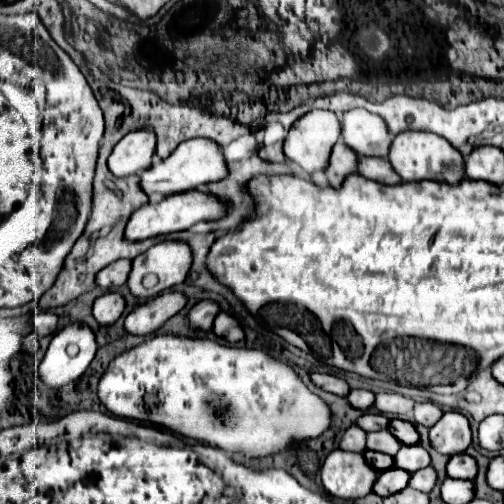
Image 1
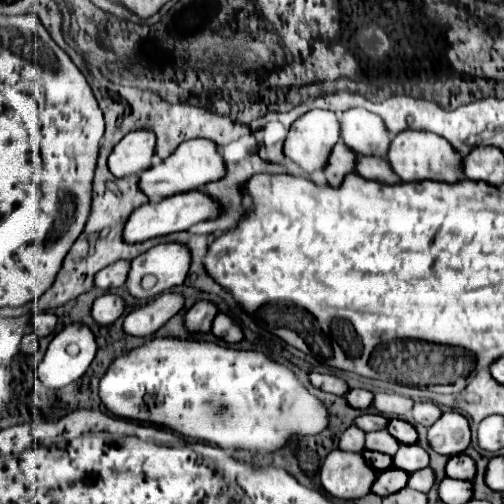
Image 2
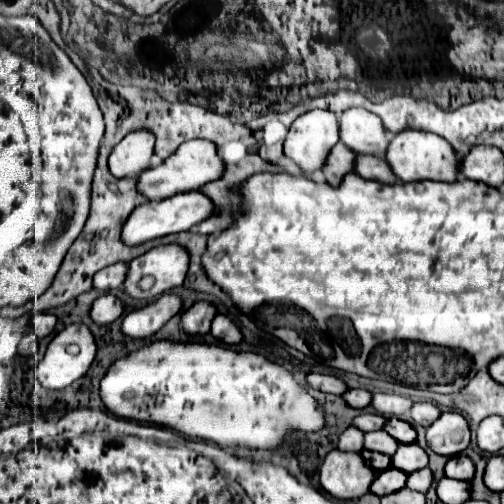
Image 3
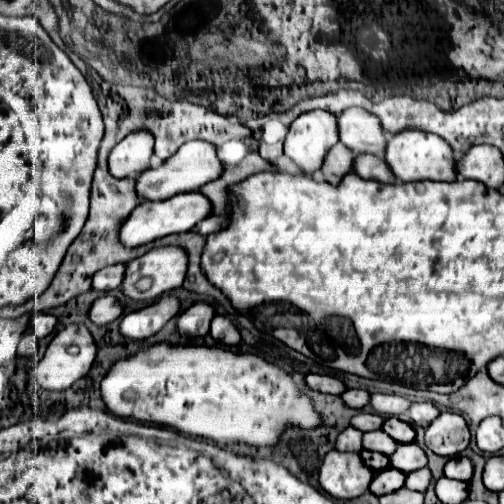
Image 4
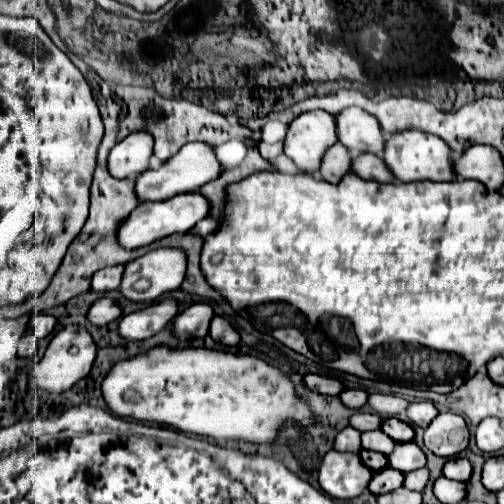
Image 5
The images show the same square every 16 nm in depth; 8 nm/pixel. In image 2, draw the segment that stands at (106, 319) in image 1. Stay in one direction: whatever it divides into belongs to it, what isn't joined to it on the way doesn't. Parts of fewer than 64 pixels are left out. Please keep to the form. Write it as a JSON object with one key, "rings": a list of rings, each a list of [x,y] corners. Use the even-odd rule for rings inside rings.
{"rings":[[[104,294],[96,298],[92,306],[92,318],[96,324],[112,324],[122,316],[122,312],[124,312],[124,302],[114,294]]]}

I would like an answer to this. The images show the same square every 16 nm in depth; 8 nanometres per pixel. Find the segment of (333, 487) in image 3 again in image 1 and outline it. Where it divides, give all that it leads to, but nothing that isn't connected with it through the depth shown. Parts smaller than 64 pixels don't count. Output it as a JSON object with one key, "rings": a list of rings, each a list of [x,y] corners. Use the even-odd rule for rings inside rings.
{"rings":[[[332,450],[322,464],[322,484],[330,496],[350,500],[372,492],[378,472],[366,464],[362,454]]]}

